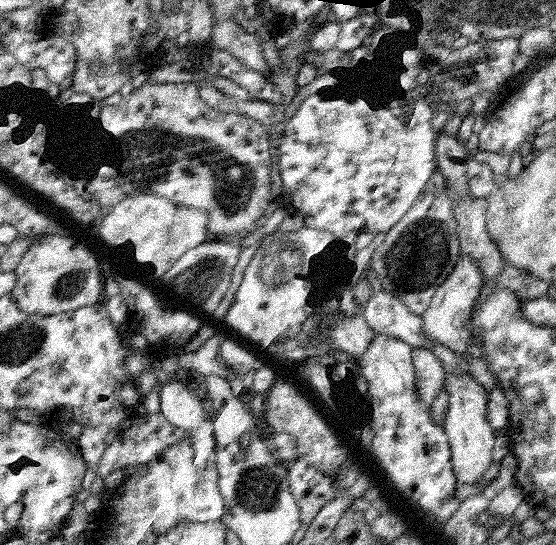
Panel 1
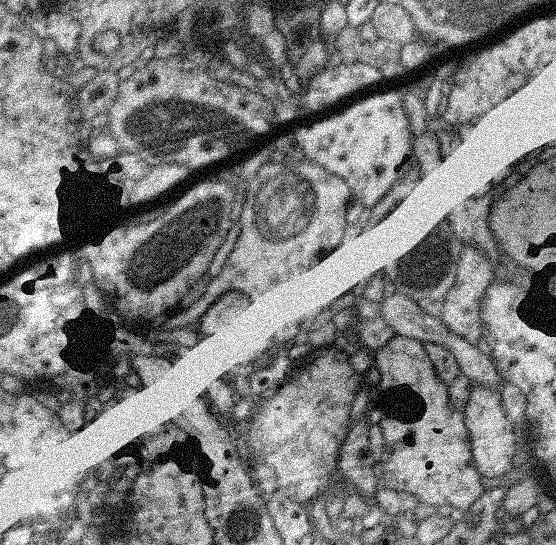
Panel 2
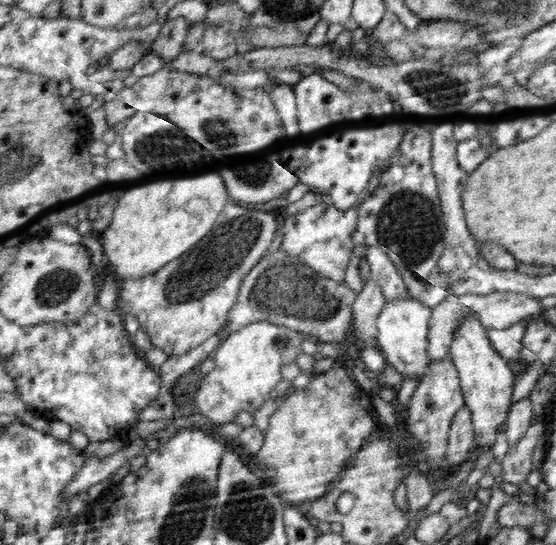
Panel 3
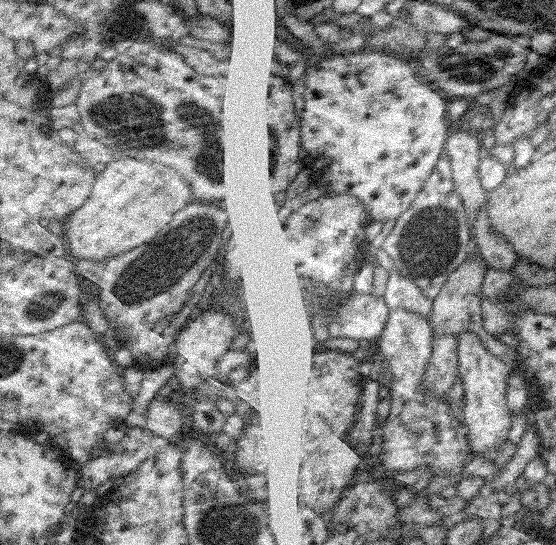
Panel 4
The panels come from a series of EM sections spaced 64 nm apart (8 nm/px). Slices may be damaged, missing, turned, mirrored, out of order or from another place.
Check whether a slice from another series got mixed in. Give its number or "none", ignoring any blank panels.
none

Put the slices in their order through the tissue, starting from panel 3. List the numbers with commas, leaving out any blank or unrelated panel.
3, 4, 1, 2

